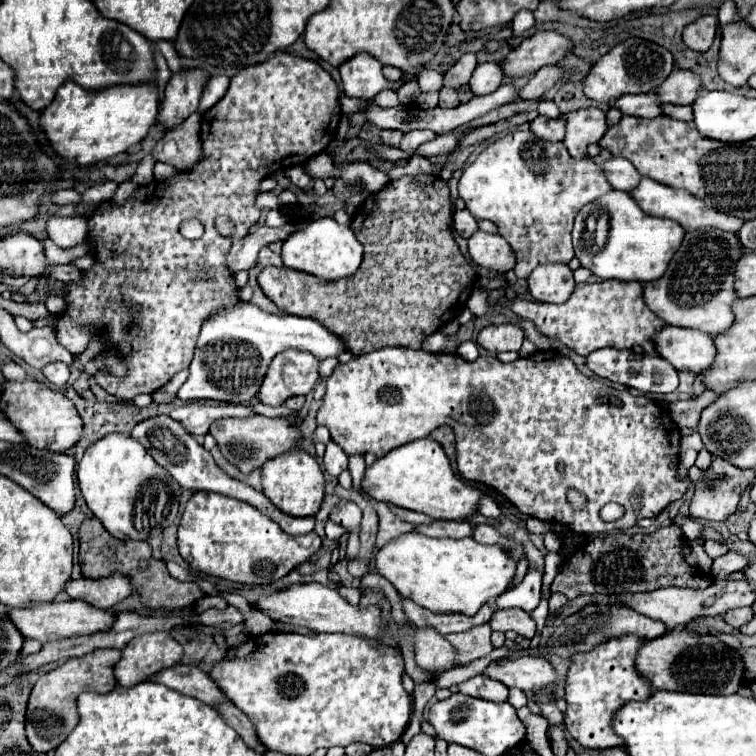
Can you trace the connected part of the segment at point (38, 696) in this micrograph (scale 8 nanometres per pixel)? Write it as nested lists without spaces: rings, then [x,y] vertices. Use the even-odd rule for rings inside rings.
[[[93,650],[79,658],[69,658],[65,664],[43,674],[29,698],[27,706],[27,738],[35,752],[55,750],[79,724],[77,696],[85,690],[107,694],[117,686],[113,666],[119,662],[121,650]]]

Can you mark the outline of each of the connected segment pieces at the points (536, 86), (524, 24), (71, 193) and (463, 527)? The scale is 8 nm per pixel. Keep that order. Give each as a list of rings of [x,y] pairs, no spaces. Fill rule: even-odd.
[[[543,66],[531,80],[519,90],[521,100],[539,100],[547,90],[555,86],[555,82],[561,80],[561,70],[557,66]]]
[[[519,12],[519,14],[513,18],[513,22],[515,22],[515,28],[513,28],[515,34],[523,34],[525,30],[529,30],[529,28],[535,24],[531,12]]]
[[[57,190],[57,192],[51,194],[51,200],[53,200],[55,204],[59,204],[59,206],[67,206],[67,204],[77,206],[77,204],[83,202],[83,200],[81,200],[81,194],[77,194],[75,190]]]
[[[435,520],[433,524],[427,526],[417,526],[417,532],[423,532],[427,536],[449,536],[449,538],[465,538],[471,536],[475,530],[473,524],[467,520]]]

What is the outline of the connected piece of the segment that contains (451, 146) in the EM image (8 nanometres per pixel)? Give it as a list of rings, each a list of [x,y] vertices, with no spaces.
[[[445,134],[445,136],[437,136],[431,142],[425,142],[423,146],[417,148],[417,154],[421,156],[437,156],[437,154],[451,154],[457,148],[457,138],[455,134]]]

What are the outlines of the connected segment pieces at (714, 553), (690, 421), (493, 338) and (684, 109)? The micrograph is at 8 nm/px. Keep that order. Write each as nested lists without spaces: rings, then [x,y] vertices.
[[[705,540],[705,542],[703,542],[703,550],[705,550],[713,560],[729,552],[729,550],[727,550],[727,544],[725,544],[725,542],[717,542],[717,540]]]
[[[705,390],[699,398],[691,398],[687,402],[673,402],[669,404],[669,414],[675,418],[675,422],[679,424],[679,428],[695,428],[701,416],[701,410],[705,406],[709,406],[711,402],[717,400],[715,392]]]
[[[491,324],[487,328],[483,328],[479,332],[479,346],[483,346],[487,352],[497,354],[497,352],[505,352],[505,350],[519,350],[521,344],[525,340],[525,332],[523,328],[515,326],[515,324]]]
[[[663,104],[663,114],[675,118],[675,120],[683,120],[683,122],[691,122],[693,120],[693,108],[691,106],[677,106],[677,104]]]

